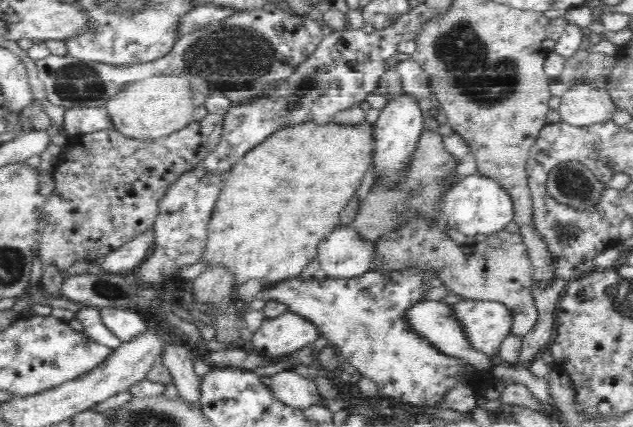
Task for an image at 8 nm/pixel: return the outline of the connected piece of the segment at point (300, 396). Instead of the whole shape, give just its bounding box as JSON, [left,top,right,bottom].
[267,370,320,410]

